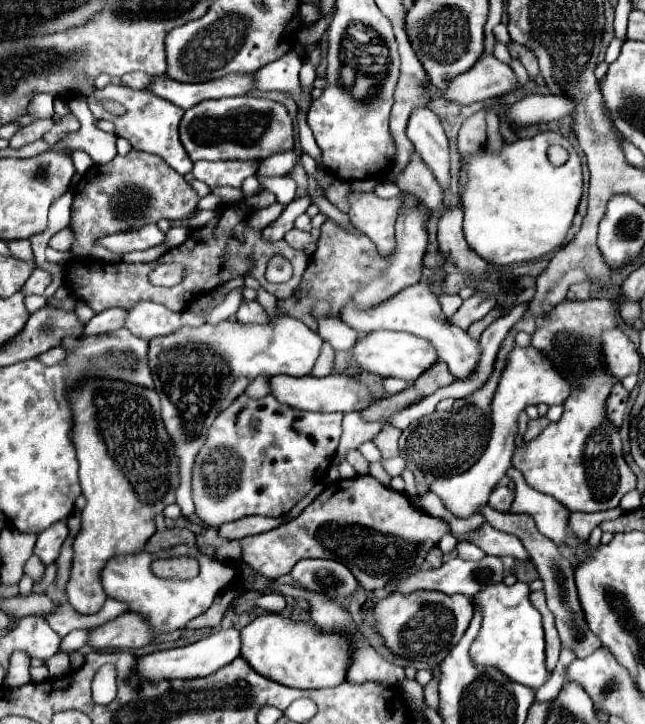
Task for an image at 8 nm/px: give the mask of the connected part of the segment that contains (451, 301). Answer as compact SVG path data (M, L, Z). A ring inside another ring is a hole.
M440 294L438 296L438 302L440 302L440 306L442 306L442 312L446 314L446 316L450 316L452 312L456 312L456 308L460 308L460 304L462 304L462 298L460 296L446 296L446 294Z

